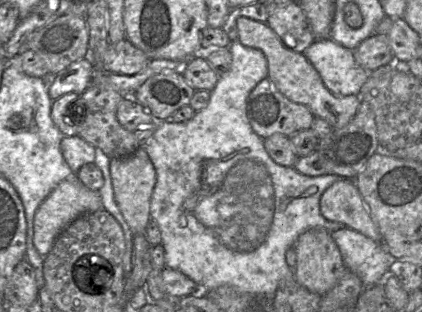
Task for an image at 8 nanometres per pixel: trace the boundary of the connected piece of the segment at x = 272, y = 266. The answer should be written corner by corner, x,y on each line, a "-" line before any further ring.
238,40
231,41
229,50
232,55
231,67
227,73
220,76
215,88
211,91
209,104
204,109
196,112
194,117
186,122
159,122
152,138
143,147
156,171
156,183
150,203
150,216
151,220
157,223
161,231
161,244
165,250
166,268
178,270
185,274
198,285
200,292
207,292
223,285
229,285
244,293
275,296
279,285
283,281
293,278
294,270
286,263
286,252
289,248
294,247
298,238
305,231
321,228
332,233
345,227
341,223
326,220
320,211
320,199
323,193
332,184
343,178
328,174
317,177
306,176
296,171
293,167
281,166
272,160
265,149
264,139
253,131
246,114
249,94
260,81
268,77
266,56
261,50
246,47

